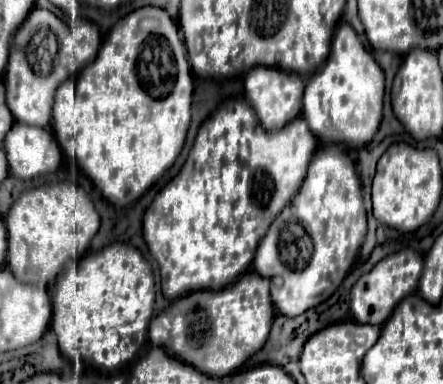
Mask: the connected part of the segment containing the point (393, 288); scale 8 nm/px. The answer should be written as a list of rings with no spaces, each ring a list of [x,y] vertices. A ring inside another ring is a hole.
[[[406,247],[402,251],[396,251],[388,257],[384,257],[382,261],[378,261],[374,265],[372,271],[364,273],[352,287],[352,293],[350,293],[350,311],[352,311],[352,317],[358,321],[358,323],[370,323],[370,325],[382,325],[392,309],[406,297],[410,295],[412,291],[416,291],[418,287],[418,279],[420,279],[420,271],[422,271],[422,257],[418,251]]]

